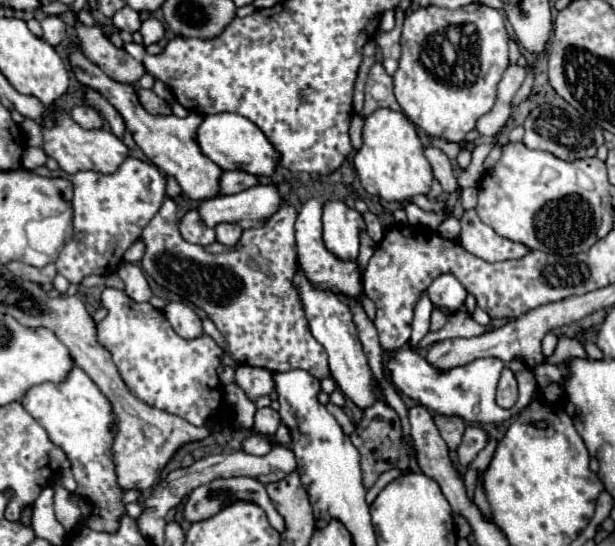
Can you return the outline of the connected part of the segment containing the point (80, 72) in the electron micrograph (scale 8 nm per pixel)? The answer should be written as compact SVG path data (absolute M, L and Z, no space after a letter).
M69 47L69 59L71 65L75 67L77 79L83 85L89 85L93 89L97 89L123 117L127 129L131 131L135 143L141 147L141 151L147 155L147 159L157 165L165 175L171 175L177 179L177 183L181 185L181 191L185 197L193 199L193 201L205 201L205 199L213 199L219 197L219 177L221 177L221 167L217 167L213 161L209 161L199 145L193 141L193 133L197 129L197 125L203 121L203 115L199 113L189 113L185 119L179 119L175 115L151 115L147 113L141 103L137 101L137 93L131 85L121 85L113 79L109 79L95 63L91 63L79 47Z

